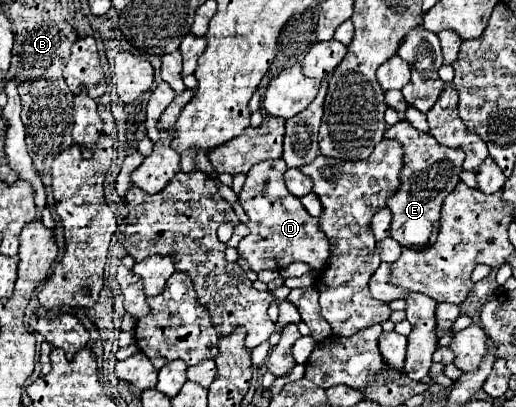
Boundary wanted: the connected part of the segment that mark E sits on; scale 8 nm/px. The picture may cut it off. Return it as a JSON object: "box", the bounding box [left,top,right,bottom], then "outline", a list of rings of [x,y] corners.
{"box":[384,121,462,249],"outline":[[[398,121],[388,127],[384,139],[400,141],[404,151],[404,165],[400,173],[400,187],[388,199],[388,209],[392,211],[392,237],[412,249],[420,249],[428,243],[434,243],[438,231],[438,217],[444,197],[458,185],[462,171],[462,149],[450,149],[440,145],[430,133],[416,131],[408,121]]]}

